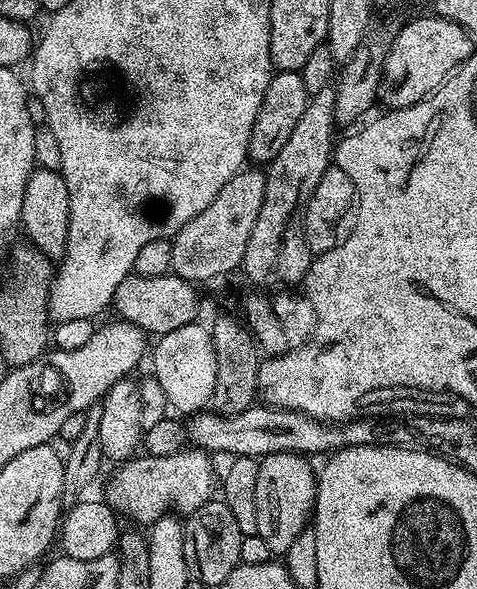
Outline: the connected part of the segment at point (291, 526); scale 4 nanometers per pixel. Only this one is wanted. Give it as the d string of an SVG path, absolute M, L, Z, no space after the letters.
M272 453L261 456L256 473L256 525L257 534L268 541L268 549L272 553L284 553L302 531L307 530L314 510L316 494L316 471L310 468L311 460L296 453Z

